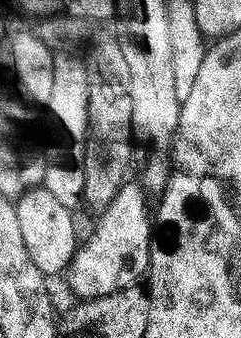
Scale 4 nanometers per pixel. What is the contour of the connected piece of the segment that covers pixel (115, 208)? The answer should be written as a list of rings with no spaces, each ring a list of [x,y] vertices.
[[[127,183],[115,195],[115,199],[100,214],[97,226],[93,234],[78,248],[75,259],[70,263],[67,270],[69,277],[69,289],[81,301],[98,301],[104,297],[115,295],[119,291],[129,289],[132,285],[141,285],[146,280],[149,271],[149,260],[151,259],[151,247],[153,246],[153,231],[155,228],[154,218],[151,216],[150,198],[146,190],[140,184]]]

